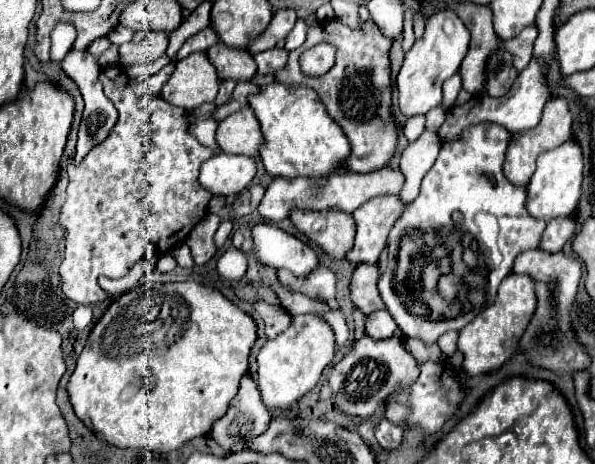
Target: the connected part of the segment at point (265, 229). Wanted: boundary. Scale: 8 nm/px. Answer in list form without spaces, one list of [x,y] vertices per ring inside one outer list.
[[[256,224],[252,226],[252,242],[254,250],[252,256],[262,266],[272,268],[274,272],[284,268],[290,270],[296,278],[306,280],[316,268],[318,258],[310,246],[300,242],[296,236],[270,226],[270,224]]]

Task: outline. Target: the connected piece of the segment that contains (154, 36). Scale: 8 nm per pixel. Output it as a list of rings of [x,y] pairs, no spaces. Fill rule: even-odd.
[[[148,32],[146,38],[132,50],[132,64],[146,64],[160,58],[168,48],[168,34],[164,32]]]

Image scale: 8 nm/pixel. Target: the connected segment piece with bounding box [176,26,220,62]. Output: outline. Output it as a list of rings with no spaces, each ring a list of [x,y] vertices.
[[[208,26],[208,28],[200,30],[196,36],[188,38],[188,40],[182,44],[182,48],[180,48],[178,54],[176,54],[176,60],[180,62],[180,60],[184,60],[188,54],[192,54],[192,52],[208,52],[208,48],[212,48],[212,44],[218,44],[218,42],[220,42],[220,38],[216,36],[214,28]]]

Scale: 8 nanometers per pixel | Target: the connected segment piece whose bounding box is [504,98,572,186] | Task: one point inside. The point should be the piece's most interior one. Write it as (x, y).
(555, 127)

